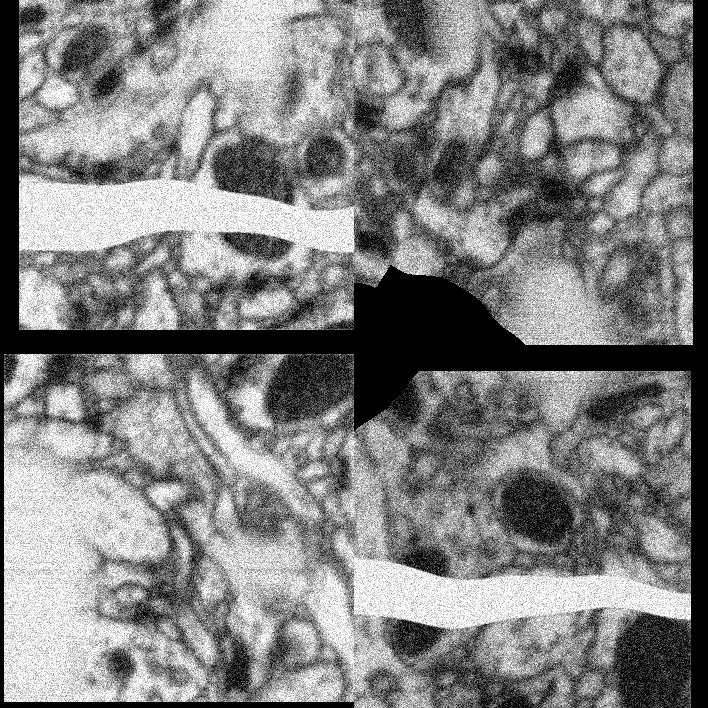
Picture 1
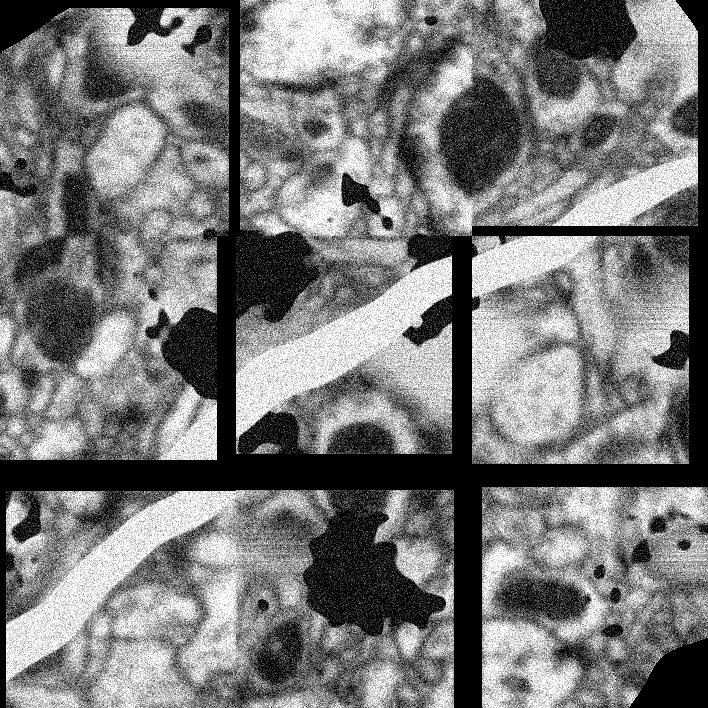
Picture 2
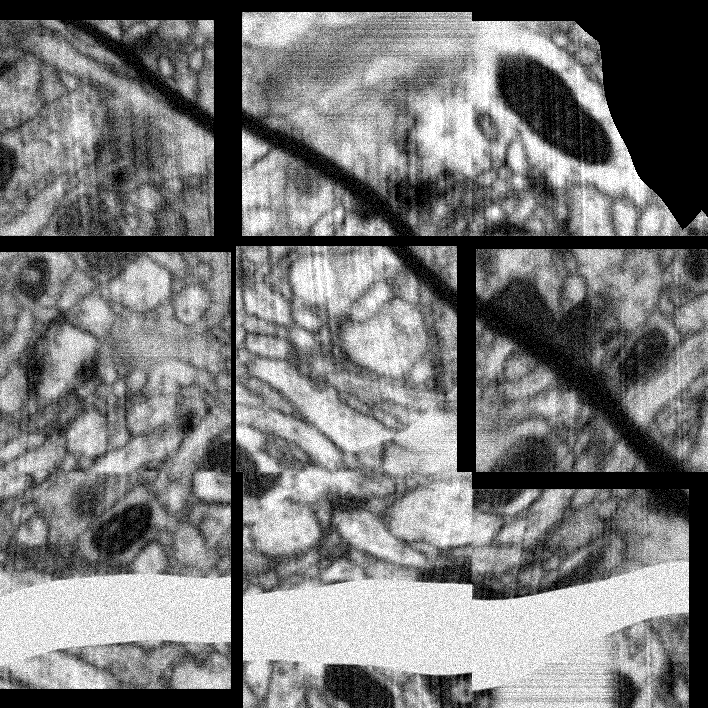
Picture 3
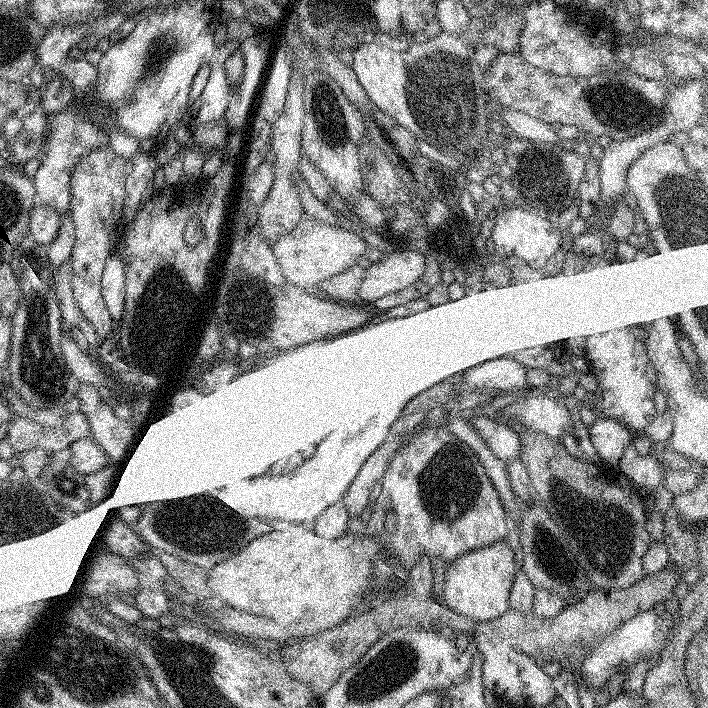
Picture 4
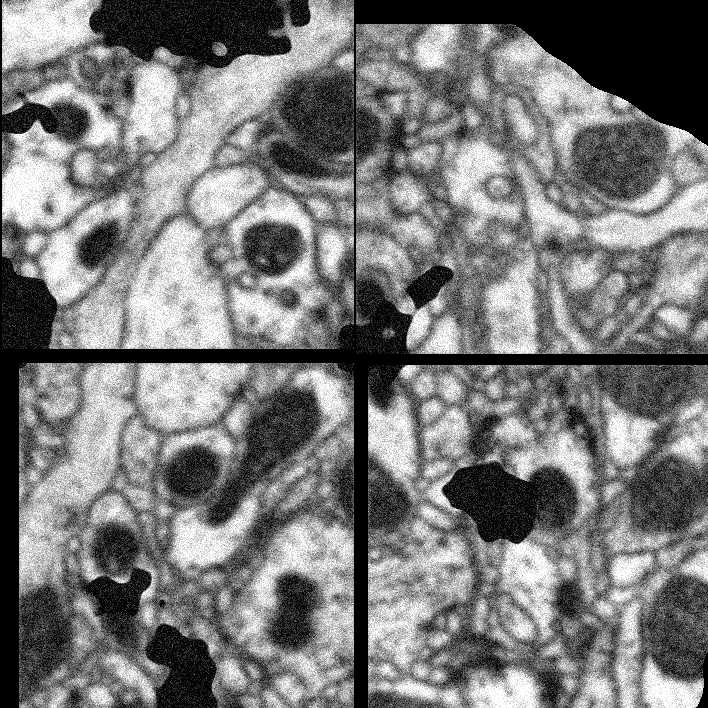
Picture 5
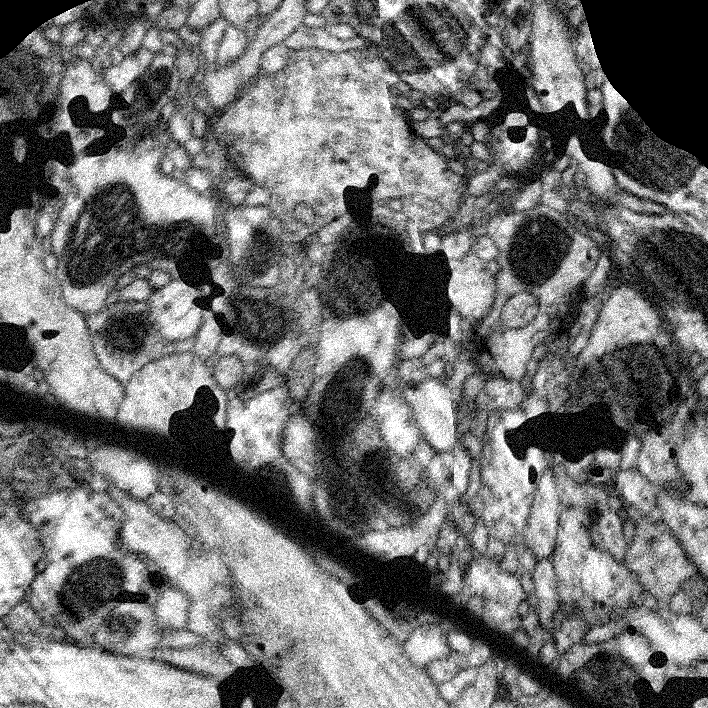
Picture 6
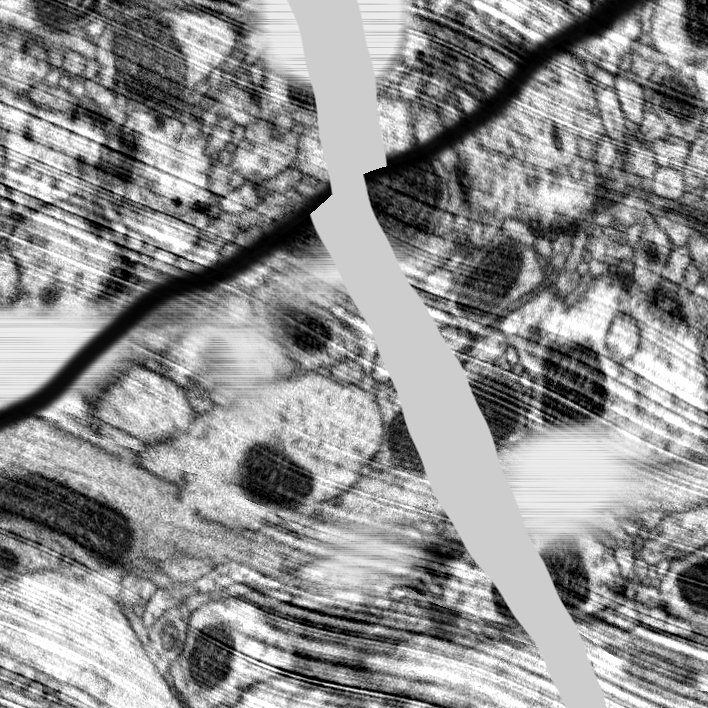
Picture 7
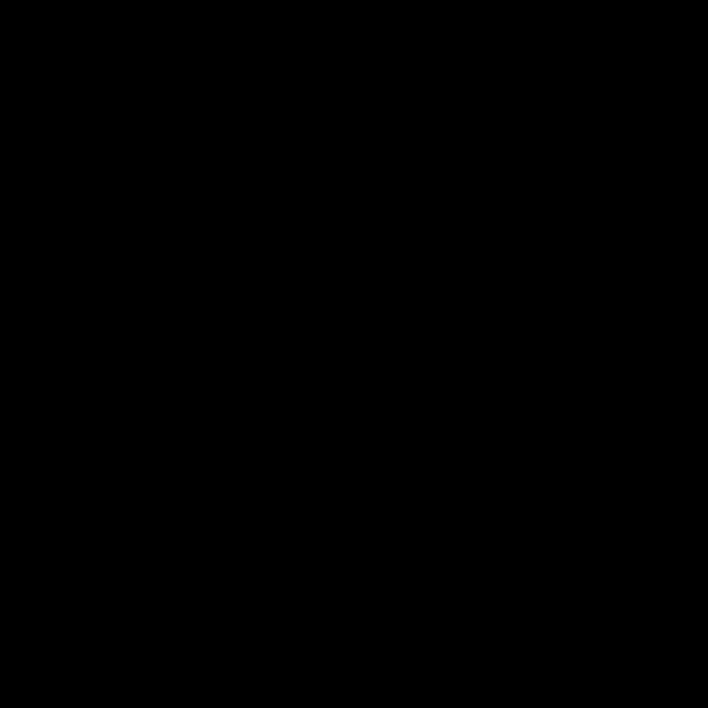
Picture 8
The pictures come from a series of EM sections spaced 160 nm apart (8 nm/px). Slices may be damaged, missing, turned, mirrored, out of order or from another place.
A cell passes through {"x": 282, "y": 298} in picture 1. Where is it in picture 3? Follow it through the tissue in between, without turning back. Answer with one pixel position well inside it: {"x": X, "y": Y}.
{"x": 382, "y": 349}

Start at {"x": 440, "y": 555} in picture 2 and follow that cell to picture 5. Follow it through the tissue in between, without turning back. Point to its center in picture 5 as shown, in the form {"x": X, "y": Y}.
{"x": 218, "y": 196}

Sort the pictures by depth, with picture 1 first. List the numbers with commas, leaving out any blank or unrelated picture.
1, 2, 3, 4, 5, 6, 7

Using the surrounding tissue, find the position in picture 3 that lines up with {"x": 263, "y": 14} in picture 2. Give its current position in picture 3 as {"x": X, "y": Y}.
{"x": 420, "y": 79}

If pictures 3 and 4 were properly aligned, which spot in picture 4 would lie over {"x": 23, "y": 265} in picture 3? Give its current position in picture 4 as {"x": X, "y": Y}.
{"x": 626, "y": 195}

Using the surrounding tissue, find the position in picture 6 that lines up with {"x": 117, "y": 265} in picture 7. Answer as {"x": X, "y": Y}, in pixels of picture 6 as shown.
{"x": 472, "y": 563}

